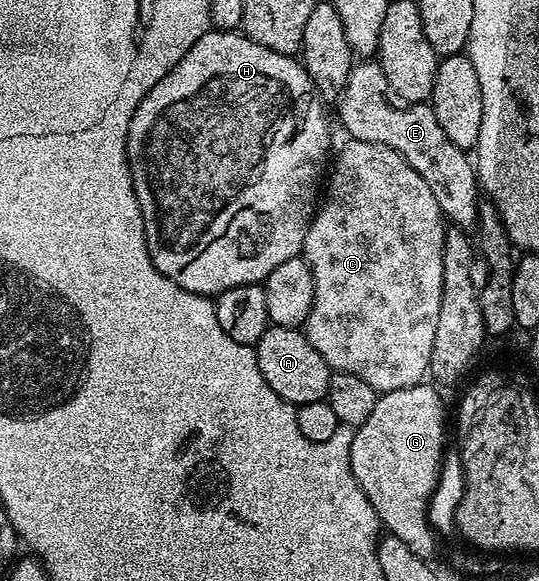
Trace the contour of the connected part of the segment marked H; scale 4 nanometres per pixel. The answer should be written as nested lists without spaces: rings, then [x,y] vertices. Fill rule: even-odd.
[[[209,30],[205,32],[202,38],[198,38],[198,42],[194,42],[194,46],[190,46],[188,53],[185,54],[185,56],[166,74],[166,78],[162,78],[162,82],[155,84],[155,86],[144,95],[142,102],[138,106],[138,110],[134,110],[134,118],[130,122],[128,141],[126,142],[128,170],[132,175],[134,194],[138,198],[140,213],[144,219],[144,240],[148,243],[148,253],[154,262],[154,266],[163,276],[170,278],[178,286],[182,286],[182,290],[193,292],[199,296],[215,298],[219,296],[221,292],[230,290],[234,286],[261,283],[273,270],[275,270],[275,268],[277,268],[277,266],[282,266],[282,262],[286,262],[290,258],[294,258],[303,253],[304,239],[308,233],[308,227],[312,224],[312,218],[316,215],[318,197],[322,192],[322,181],[326,176],[326,165],[330,160],[330,152],[328,156],[328,116],[324,113],[324,107],[326,107],[325,101],[317,95],[317,90],[315,86],[312,85],[312,80],[308,76],[308,71],[306,71],[303,63],[301,63],[296,56],[287,56],[286,54],[278,54],[274,50],[266,50],[266,46],[258,46],[258,42],[254,42],[249,36],[245,36],[236,30]]]

